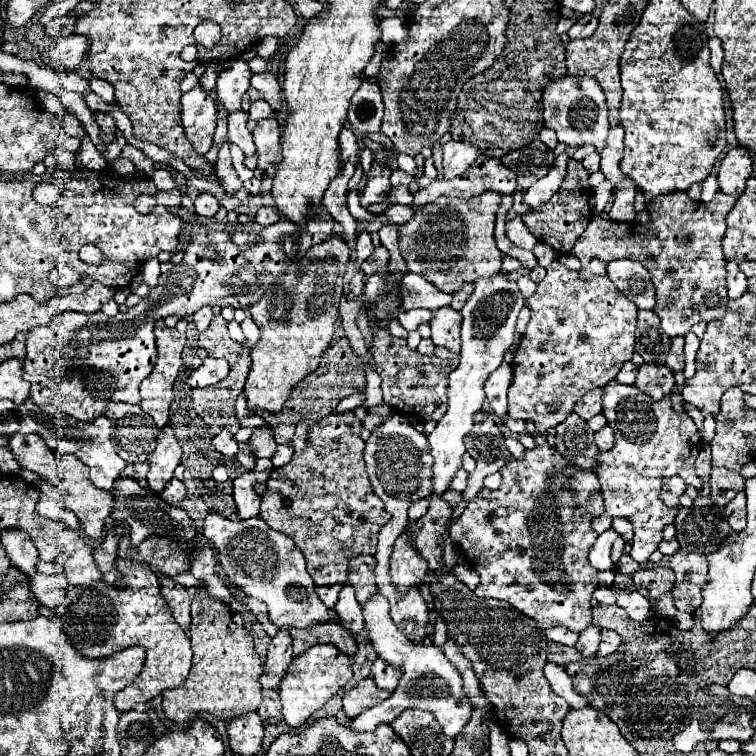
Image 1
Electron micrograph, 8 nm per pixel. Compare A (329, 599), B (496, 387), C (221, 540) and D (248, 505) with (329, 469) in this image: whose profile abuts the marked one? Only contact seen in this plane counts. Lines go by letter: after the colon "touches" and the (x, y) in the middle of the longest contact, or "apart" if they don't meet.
A: touches (330, 583)
B: apart
C: touches (294, 545)
D: touches (259, 506)

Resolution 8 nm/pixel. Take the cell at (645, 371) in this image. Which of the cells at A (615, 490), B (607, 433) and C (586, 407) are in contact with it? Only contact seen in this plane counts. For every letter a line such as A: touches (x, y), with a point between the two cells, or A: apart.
A: touches (649, 396)
B: apart
C: apart

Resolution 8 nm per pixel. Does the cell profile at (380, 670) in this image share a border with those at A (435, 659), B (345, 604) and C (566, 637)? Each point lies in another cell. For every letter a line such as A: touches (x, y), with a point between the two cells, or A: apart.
A: touches (396, 667)
B: apart
C: apart

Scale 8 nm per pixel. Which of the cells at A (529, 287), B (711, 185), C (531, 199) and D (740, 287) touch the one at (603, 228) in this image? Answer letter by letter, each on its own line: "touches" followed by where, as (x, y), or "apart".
A: apart
B: touches (710, 200)
C: apart
D: touches (725, 281)

